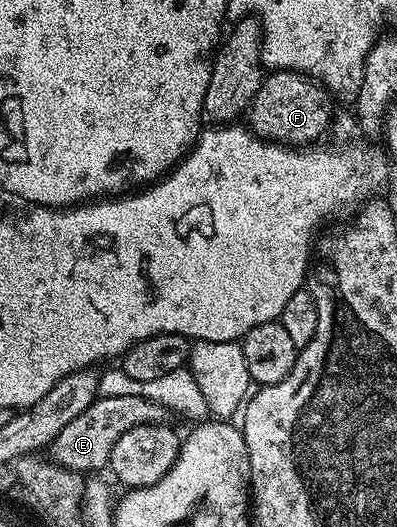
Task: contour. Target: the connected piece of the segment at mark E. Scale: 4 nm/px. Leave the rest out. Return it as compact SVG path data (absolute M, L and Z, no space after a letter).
M125 395L124 397L102 397L92 402L84 414L72 418L60 434L50 443L48 449L49 459L54 463L64 466L73 472L83 474L98 474L105 469L110 462L112 446L124 438L128 430L132 430L141 424L166 424L168 413L164 406L160 406L151 400L145 400L140 397Z

